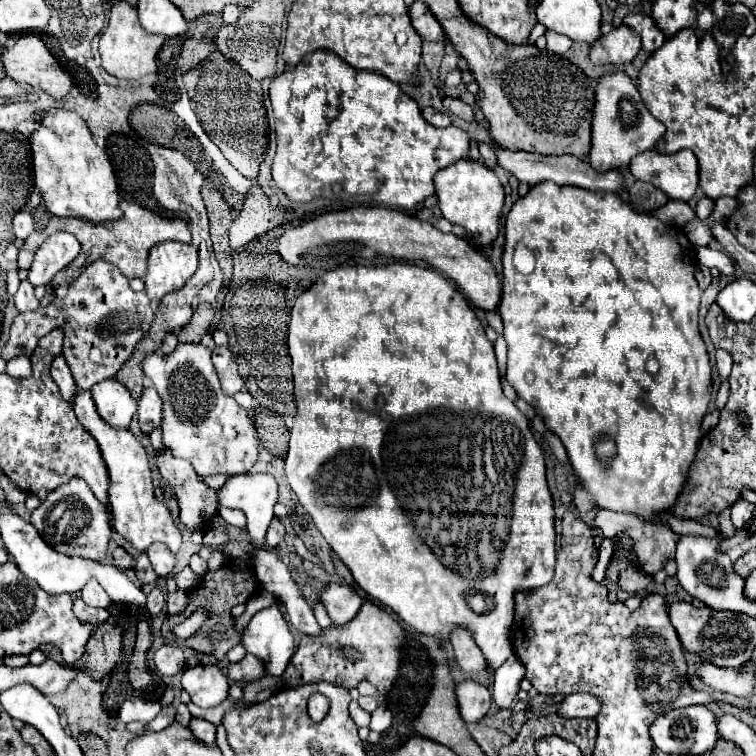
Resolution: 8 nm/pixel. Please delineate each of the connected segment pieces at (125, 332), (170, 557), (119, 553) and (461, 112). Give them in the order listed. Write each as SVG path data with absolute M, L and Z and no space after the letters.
M95 261L89 267L85 267L85 271L69 285L69 291L63 299L55 299L53 303L49 303L47 307L39 307L35 311L27 311L27 313L19 313L13 323L11 323L11 335L9 341L5 343L3 349L3 359L9 361L13 357L19 355L31 355L37 347L37 341L51 333L53 329L63 329L63 353L65 359L71 367L73 379L77 383L79 389L91 389L95 383L101 383L105 379L113 379L117 375L117 371L121 369L121 365L131 357L135 345L147 335L147 331L151 329L151 321L153 321L153 309L147 303L147 295L145 291L135 293L129 287L129 279L117 269L117 265L111 265L109 261Z
M155 543L147 549L147 555L149 555L149 561L151 561L153 571L157 573L157 577L171 575L173 567L175 567L175 555L169 551L167 545Z
M117 547L117 549L115 549L113 559L115 559L115 565L117 565L119 569L133 569L133 567L135 567L135 559L133 559L123 547Z
M447 97L447 99L443 99L443 107L445 107L449 113L453 113L453 115L465 119L465 121L473 121L473 109L471 109L467 103L459 101L459 99Z

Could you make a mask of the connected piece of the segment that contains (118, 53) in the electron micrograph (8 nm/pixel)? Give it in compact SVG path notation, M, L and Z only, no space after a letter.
M119 1L111 7L109 25L99 39L99 53L101 53L103 69L109 75L117 79L127 79L127 81L137 81L149 73L157 73L157 53L163 41L165 41L163 35L151 35L143 31L137 19L137 9L133 5Z

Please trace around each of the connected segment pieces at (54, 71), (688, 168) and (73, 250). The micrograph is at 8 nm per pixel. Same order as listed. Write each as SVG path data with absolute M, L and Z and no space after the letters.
M23 35L15 43L15 47L5 49L5 53L3 53L3 65L5 65L7 75L11 79L15 79L17 83L27 83L31 87L39 87L39 89L43 89L45 93L49 93L51 97L55 97L59 101L63 101L65 95L73 87L71 77L59 67L59 63L53 59L53 55L49 53L49 49L45 47L45 43L37 35Z
M653 149L639 153L633 157L629 171L635 179L659 187L673 201L691 201L699 185L697 157L689 149L671 155Z
M55 233L51 235L35 253L35 261L29 269L31 285L47 285L61 271L69 265L81 251L79 241L71 233Z

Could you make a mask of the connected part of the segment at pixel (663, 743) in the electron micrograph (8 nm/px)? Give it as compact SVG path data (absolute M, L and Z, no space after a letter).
M693 705L683 709L673 709L665 715L659 715L651 725L651 739L657 749L669 755L703 755L715 747L719 741L717 717L705 705Z

